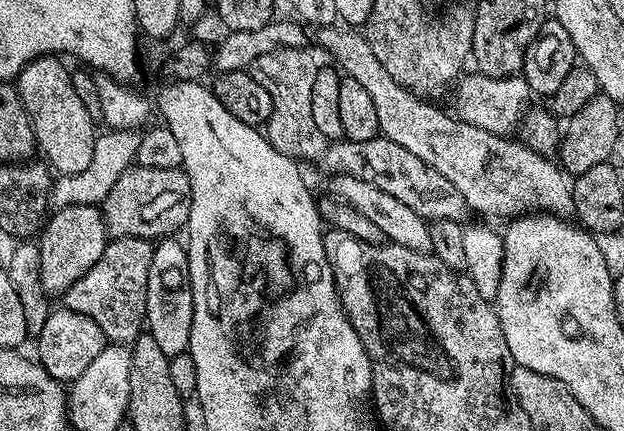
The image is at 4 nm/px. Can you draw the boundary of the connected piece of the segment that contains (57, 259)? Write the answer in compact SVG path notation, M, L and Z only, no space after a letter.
M67 206L43 223L38 234L41 252L41 288L45 295L60 296L73 286L78 279L86 276L102 256L108 245L108 229L104 226L104 215L100 206Z

